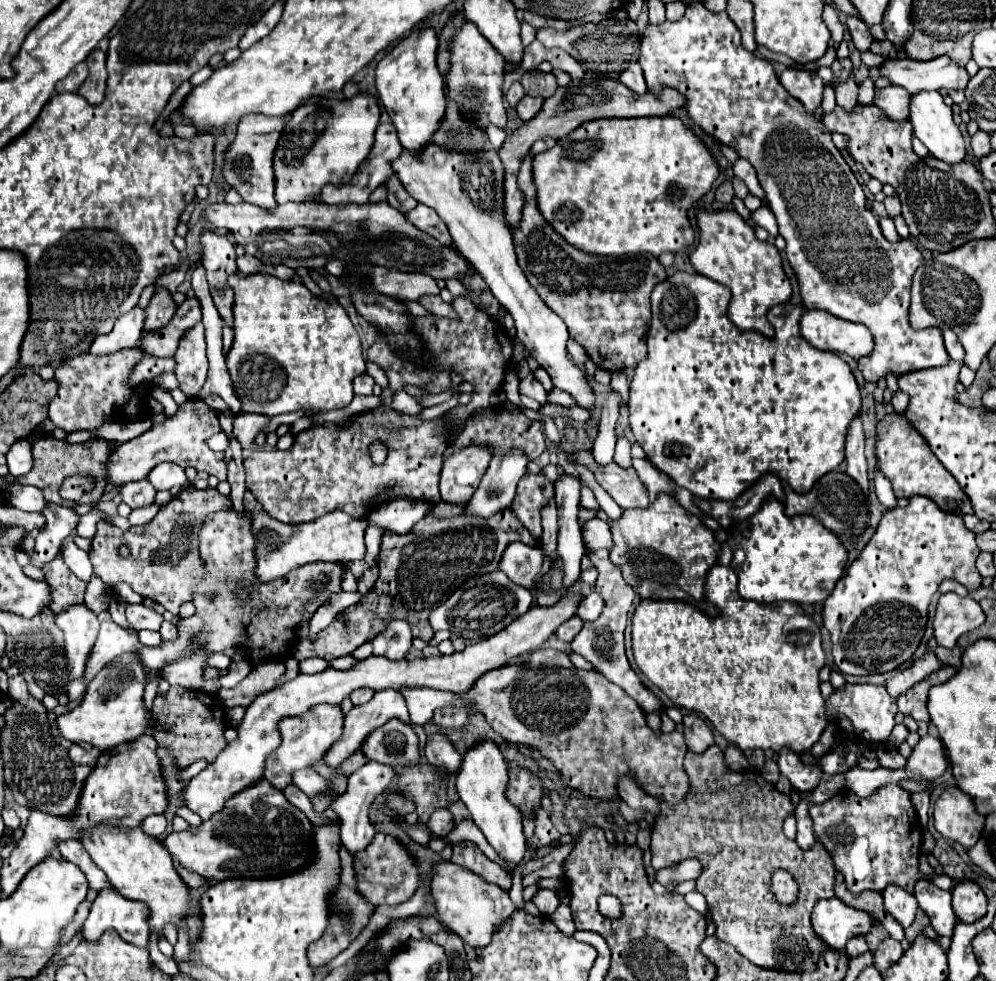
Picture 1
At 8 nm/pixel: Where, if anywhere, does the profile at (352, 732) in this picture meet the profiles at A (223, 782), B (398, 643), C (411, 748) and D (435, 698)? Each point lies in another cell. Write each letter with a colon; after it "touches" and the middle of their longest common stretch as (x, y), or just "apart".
A: touches (388, 688)
B: apart
C: touches (382, 725)
D: touches (406, 707)

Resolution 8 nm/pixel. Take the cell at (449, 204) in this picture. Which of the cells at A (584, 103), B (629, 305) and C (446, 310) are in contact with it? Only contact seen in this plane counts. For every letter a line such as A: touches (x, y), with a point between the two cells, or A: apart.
A: touches (503, 192)
B: touches (535, 289)
C: apart

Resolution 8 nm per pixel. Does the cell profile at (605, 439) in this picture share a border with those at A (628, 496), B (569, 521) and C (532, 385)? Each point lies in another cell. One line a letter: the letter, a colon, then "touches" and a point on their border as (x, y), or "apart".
A: touches (596, 463)
B: apart
C: apart

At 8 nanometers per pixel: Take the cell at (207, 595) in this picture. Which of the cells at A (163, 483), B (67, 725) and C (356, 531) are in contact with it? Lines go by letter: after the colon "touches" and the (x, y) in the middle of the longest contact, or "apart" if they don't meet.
A: apart
B: touches (139, 660)
C: touches (289, 572)

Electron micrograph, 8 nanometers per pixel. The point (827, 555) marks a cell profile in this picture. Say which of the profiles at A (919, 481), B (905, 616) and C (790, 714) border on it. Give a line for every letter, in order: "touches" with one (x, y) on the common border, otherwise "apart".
A: apart
B: touches (835, 585)
C: touches (744, 597)

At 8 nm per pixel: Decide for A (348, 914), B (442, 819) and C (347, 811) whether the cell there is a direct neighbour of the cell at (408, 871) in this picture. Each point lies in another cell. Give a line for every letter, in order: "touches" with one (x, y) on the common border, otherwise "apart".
A: touches (365, 899)
B: apart
C: touches (367, 846)

